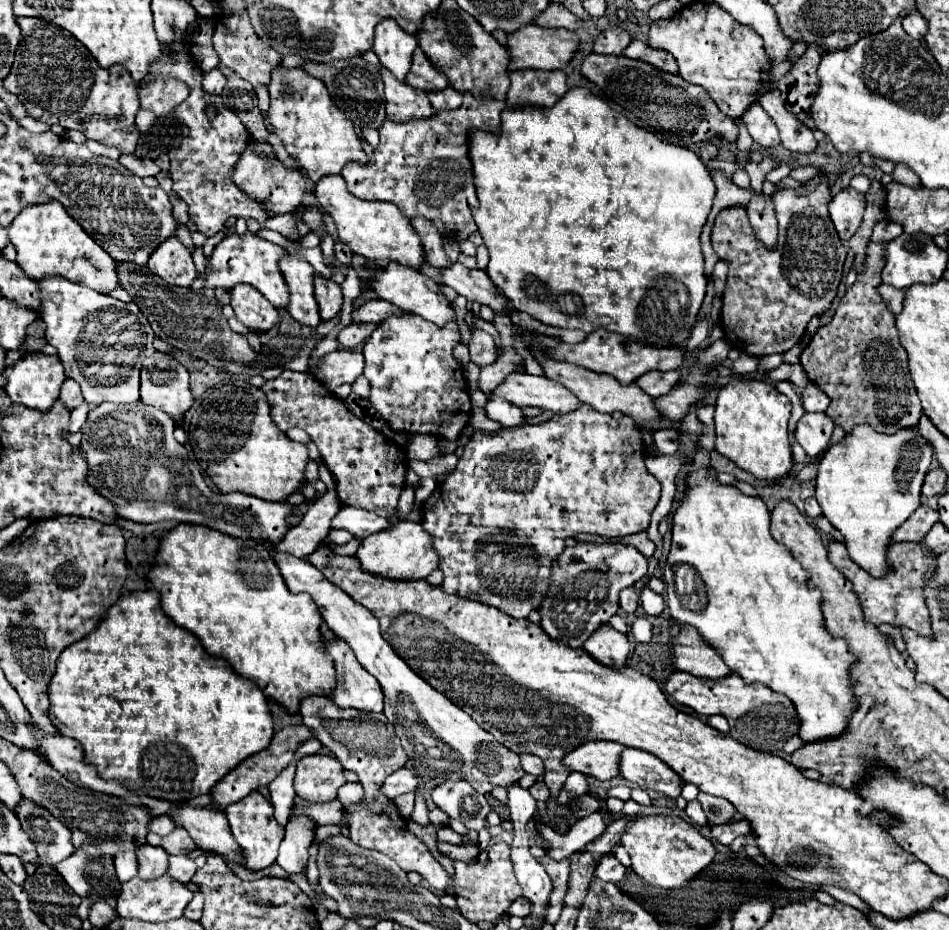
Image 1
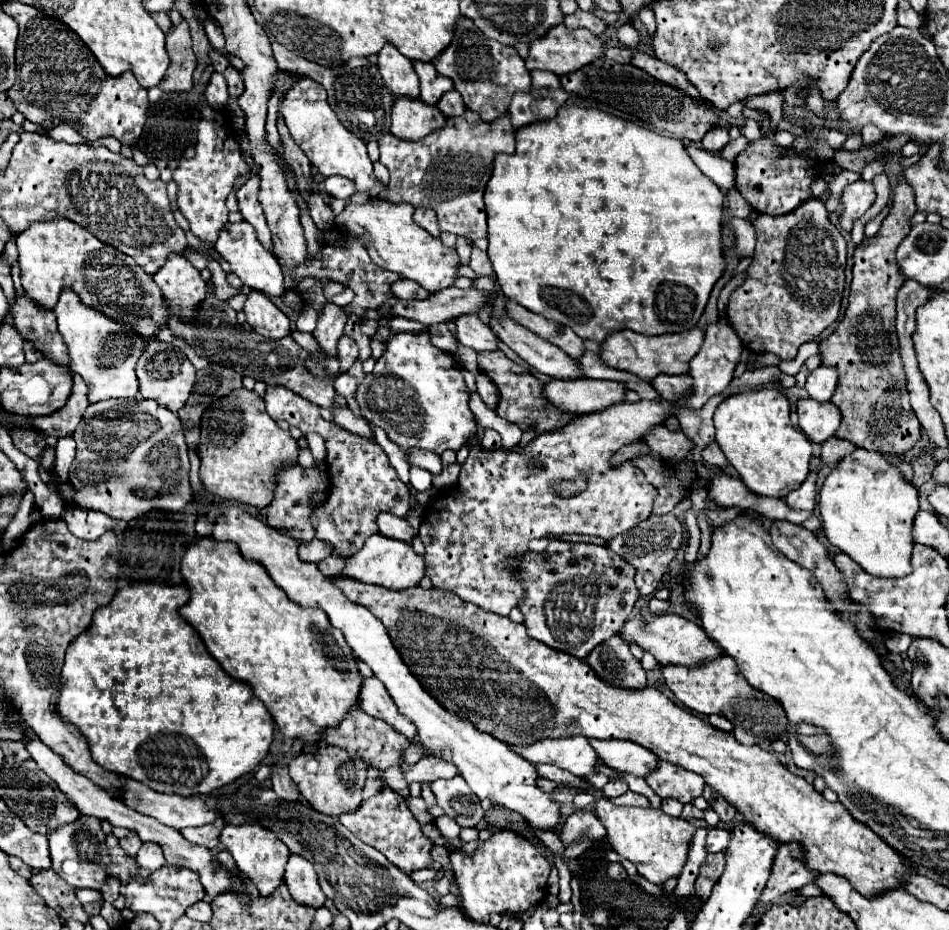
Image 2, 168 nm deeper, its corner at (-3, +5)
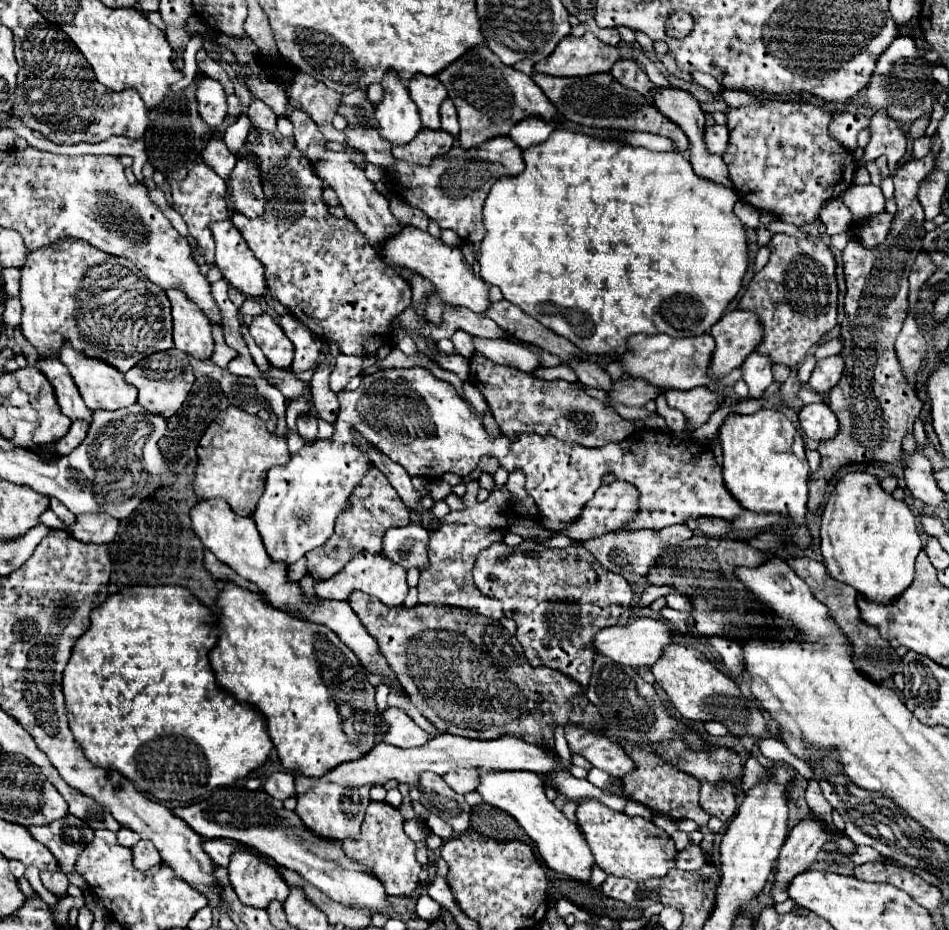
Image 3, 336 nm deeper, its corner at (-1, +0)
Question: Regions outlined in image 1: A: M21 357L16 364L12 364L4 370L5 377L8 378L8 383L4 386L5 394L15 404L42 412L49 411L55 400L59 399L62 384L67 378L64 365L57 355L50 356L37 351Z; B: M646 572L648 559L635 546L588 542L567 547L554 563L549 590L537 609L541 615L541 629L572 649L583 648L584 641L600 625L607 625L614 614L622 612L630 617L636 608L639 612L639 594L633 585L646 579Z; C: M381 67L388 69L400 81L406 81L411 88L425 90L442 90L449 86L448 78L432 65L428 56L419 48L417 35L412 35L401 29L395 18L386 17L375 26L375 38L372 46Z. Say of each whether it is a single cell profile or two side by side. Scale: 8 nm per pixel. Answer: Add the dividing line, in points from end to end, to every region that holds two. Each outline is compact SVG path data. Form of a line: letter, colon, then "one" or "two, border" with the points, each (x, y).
A: one
B: two, border (632, 587), (627, 586), (618, 594), (618, 608), (620, 611)
C: two, border (418, 47), (412, 53), (410, 66), (404, 77), (405, 80)

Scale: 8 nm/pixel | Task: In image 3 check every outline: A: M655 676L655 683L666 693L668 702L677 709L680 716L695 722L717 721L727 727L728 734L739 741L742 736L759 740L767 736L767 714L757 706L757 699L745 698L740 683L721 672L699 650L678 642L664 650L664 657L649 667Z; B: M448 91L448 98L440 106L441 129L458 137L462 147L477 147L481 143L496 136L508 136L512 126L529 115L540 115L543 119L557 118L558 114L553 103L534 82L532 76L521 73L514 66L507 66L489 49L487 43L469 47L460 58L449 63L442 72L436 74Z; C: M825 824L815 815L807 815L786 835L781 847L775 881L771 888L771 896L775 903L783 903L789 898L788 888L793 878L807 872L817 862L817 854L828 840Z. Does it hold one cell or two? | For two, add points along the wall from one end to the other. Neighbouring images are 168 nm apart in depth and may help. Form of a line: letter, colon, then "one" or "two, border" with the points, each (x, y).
A: one
B: two, border (448, 96), (457, 114), (458, 136)
C: one

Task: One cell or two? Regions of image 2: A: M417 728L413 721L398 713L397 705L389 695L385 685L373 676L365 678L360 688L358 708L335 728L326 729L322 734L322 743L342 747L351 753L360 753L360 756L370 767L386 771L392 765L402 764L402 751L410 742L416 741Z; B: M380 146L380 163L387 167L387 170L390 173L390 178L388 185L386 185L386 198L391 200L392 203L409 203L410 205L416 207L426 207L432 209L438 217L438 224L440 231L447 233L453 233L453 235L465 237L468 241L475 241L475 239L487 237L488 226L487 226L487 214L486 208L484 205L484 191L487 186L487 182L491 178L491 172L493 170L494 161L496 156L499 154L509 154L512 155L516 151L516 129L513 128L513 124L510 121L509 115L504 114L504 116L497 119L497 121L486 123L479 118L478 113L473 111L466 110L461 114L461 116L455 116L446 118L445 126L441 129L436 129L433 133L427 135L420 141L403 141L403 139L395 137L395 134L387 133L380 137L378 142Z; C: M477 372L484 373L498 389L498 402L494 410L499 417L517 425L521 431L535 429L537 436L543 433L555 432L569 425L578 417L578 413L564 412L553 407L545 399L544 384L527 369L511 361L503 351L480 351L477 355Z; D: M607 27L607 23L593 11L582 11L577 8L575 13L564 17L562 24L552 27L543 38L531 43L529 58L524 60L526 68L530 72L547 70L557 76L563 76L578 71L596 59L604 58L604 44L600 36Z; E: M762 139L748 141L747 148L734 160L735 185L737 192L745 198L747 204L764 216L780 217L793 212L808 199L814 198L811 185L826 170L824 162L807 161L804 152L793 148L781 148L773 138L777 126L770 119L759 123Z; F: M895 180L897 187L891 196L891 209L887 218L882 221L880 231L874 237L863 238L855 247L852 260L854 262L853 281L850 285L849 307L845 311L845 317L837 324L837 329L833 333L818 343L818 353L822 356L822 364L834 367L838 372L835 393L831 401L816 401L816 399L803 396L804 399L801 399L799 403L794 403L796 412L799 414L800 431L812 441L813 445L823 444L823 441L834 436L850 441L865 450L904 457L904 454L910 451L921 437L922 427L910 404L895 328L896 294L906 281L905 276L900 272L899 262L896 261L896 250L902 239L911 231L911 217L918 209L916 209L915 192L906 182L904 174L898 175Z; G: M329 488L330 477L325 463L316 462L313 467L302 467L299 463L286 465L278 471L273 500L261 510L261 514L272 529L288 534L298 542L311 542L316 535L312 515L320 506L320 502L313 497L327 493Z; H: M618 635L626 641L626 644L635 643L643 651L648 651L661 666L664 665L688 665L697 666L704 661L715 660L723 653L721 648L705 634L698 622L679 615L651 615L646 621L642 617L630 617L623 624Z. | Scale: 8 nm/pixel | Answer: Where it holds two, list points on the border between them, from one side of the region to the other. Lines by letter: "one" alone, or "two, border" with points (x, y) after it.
A: two, border (357, 709), (360, 708), (376, 719), (385, 720), (409, 742)
B: one
C: one
D: two, border (561, 24), (564, 24), (569, 29), (587, 28), (599, 36)
E: one
F: two, border (830, 402), (838, 409), (841, 416), (839, 425), (833, 433), (834, 435)
G: one
H: one

